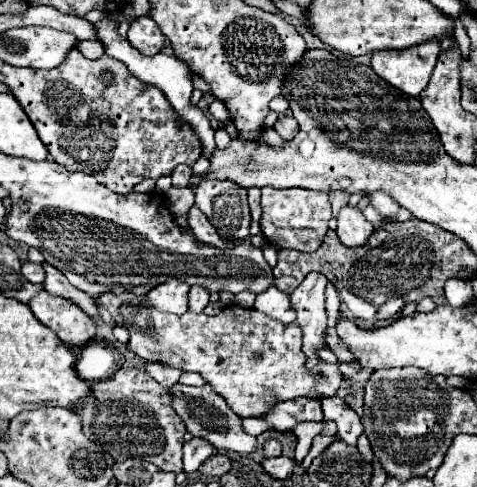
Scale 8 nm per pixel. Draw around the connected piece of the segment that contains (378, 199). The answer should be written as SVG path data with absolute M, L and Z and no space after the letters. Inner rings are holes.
M376 191L376 193L370 193L370 205L374 209L378 209L378 213L382 213L384 217L392 217L400 207L392 201L392 197L388 193L382 193L382 191Z

